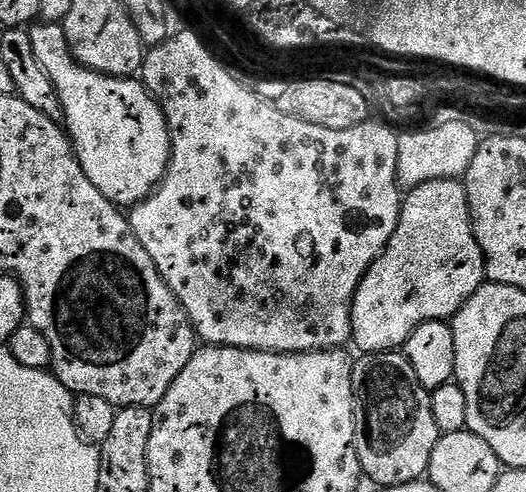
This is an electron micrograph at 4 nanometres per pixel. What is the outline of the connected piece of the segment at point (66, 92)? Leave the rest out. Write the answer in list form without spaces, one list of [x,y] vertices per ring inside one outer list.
[[[38,21],[28,33],[34,45],[35,60],[50,78],[62,102],[63,126],[83,172],[87,172],[87,180],[91,180],[91,184],[95,184],[95,188],[99,188],[99,192],[119,208],[132,208],[145,201],[165,179],[171,156],[169,125],[161,105],[153,99],[144,82],[136,77],[115,78],[82,66],[71,52],[62,23]]]

